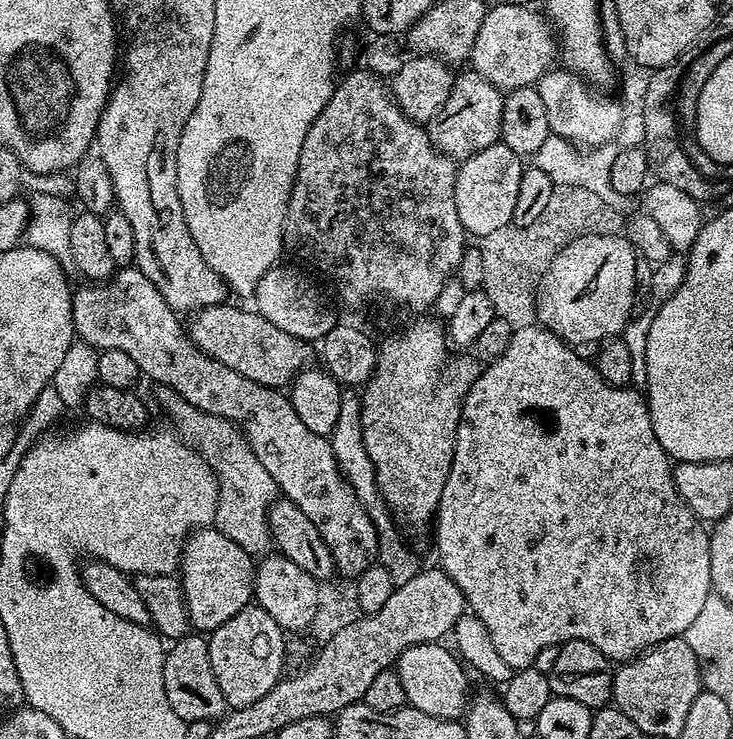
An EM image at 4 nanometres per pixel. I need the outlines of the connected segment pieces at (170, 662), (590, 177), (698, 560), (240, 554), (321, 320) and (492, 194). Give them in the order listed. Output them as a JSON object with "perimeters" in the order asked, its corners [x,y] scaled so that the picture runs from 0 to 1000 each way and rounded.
{"perimeters":[[[[254,859],[225,881],[221,923],[237,966],[243,966],[243,972],[252,977],[267,978],[271,974],[289,977],[307,968],[308,954],[303,945],[303,934],[297,934],[297,917],[292,917],[292,901],[286,901],[284,867],[277,859]]],[[[853,156],[850,168],[846,169],[843,180],[843,194],[820,195],[816,200],[801,203],[780,195],[767,184],[748,184],[745,192],[731,206],[729,212],[729,226],[741,230],[753,242],[754,250],[767,249],[769,252],[797,253],[816,263],[829,276],[844,277],[847,265],[835,256],[832,246],[832,225],[838,225],[838,214],[843,214],[847,200],[872,200],[879,194],[881,171],[877,156]]],[[[722,441],[716,444],[705,444],[700,448],[696,457],[696,468],[690,468],[690,475],[685,478],[674,491],[664,494],[656,502],[655,510],[647,517],[647,522],[641,522],[641,528],[633,540],[633,548],[628,556],[628,575],[622,583],[622,606],[617,612],[617,629],[614,631],[614,641],[608,647],[608,655],[603,658],[603,674],[600,675],[600,689],[595,691],[592,700],[592,716],[595,714],[595,747],[600,751],[598,758],[599,767],[604,769],[606,775],[621,788],[625,798],[630,798],[633,805],[633,816],[637,827],[645,834],[651,834],[658,842],[658,847],[663,847],[674,876],[679,878],[679,885],[685,889],[685,896],[690,901],[696,901],[700,907],[711,904],[723,904],[733,897],[731,892],[741,885],[746,877],[757,878],[760,874],[778,869],[779,866],[793,866],[794,869],[805,869],[816,881],[832,894],[850,896],[862,893],[872,888],[883,877],[891,877],[898,869],[903,869],[909,863],[920,863],[921,861],[932,861],[935,853],[941,847],[941,842],[947,842],[947,836],[952,836],[952,829],[958,827],[958,820],[963,820],[966,808],[973,805],[971,783],[969,782],[969,724],[967,716],[962,713],[954,698],[945,696],[941,685],[936,685],[936,679],[930,679],[930,674],[925,668],[925,663],[917,651],[918,624],[909,614],[909,609],[903,609],[903,598],[898,598],[898,587],[892,587],[892,576],[887,571],[887,555],[884,553],[883,540],[877,535],[873,536],[866,530],[866,524],[840,525],[835,520],[828,520],[819,510],[819,505],[813,502],[806,491],[802,493],[790,482],[787,472],[782,467],[774,465],[767,457],[761,457],[748,444],[735,441]]],[[[295,713],[269,714],[251,733],[251,746],[246,748],[243,783],[251,796],[251,813],[256,821],[258,846],[269,857],[286,858],[303,842],[314,842],[325,825],[340,821],[345,816],[347,802],[344,788],[348,779],[345,754],[325,733],[314,733],[308,723],[299,720]]],[[[385,357],[370,363],[357,373],[344,403],[345,407],[349,406],[347,414],[355,428],[408,460],[435,461],[461,437],[461,428],[446,414],[430,384],[412,369],[387,363]]],[[[681,192],[626,218],[619,246],[619,276],[625,279],[625,295],[640,321],[656,322],[698,303],[701,277],[707,273],[707,250],[712,248],[716,226],[711,211]]]]}

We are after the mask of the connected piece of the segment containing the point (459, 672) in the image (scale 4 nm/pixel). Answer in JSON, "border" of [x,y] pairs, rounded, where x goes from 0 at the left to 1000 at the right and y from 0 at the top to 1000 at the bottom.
{"border":[[[600,869],[559,874],[540,892],[538,907],[548,922],[548,934],[554,934],[554,945],[561,957],[592,972],[628,974],[641,946],[640,911],[621,881],[615,876],[604,877],[606,874]]]}

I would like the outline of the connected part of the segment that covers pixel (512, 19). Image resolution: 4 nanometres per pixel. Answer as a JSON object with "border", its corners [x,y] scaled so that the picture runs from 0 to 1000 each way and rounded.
{"border":[[[671,5],[658,37],[652,41],[652,51],[647,51],[647,68],[641,77],[643,96],[658,100],[663,111],[668,111],[683,122],[700,119],[724,119],[748,97],[754,96],[761,81],[761,49],[754,34],[735,15],[719,11],[715,5]]]}

